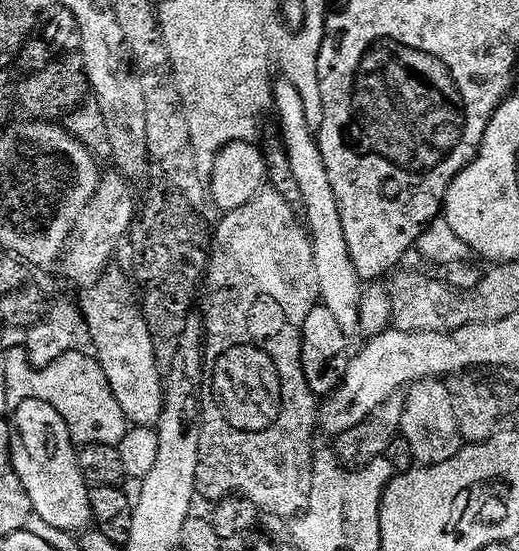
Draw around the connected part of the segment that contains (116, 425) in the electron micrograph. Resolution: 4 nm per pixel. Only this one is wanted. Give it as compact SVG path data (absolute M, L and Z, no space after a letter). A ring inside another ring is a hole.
M82 350L66 352L59 360L43 370L32 370L31 384L27 387L27 395L41 403L48 403L65 421L71 434L71 442L80 448L103 445L118 447L121 440L127 436L129 424L121 405L117 405L117 397L113 397L113 389L109 389L107 375L103 372L103 364L99 359L90 359L83 355Z

